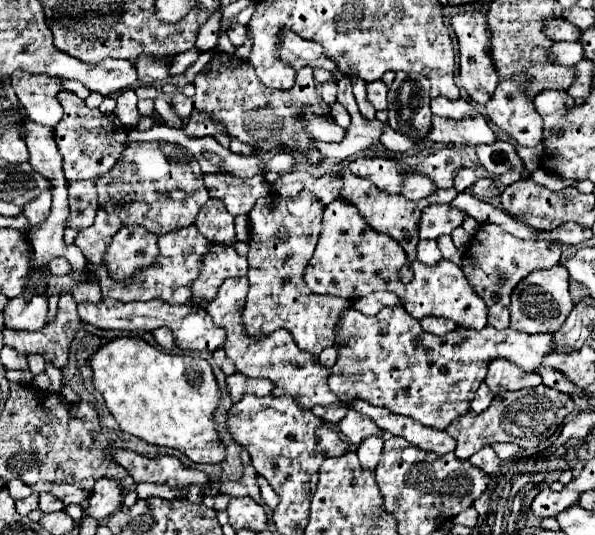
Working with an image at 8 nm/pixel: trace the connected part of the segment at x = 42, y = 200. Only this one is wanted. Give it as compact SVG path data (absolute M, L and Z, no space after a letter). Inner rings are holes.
M42 194L42 196L38 196L36 200L28 202L28 204L24 206L22 214L28 218L30 228L40 226L40 224L48 218L48 214L50 214L50 194Z

